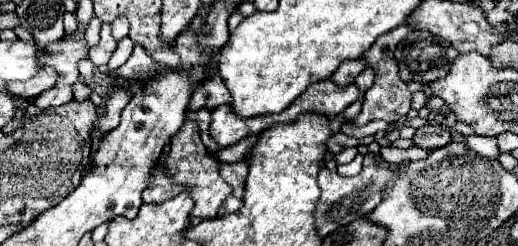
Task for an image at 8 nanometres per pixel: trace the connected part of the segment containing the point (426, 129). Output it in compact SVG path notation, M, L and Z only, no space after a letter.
M427 123L415 131L415 137L411 141L421 149L439 149L451 141L451 133L437 123Z

